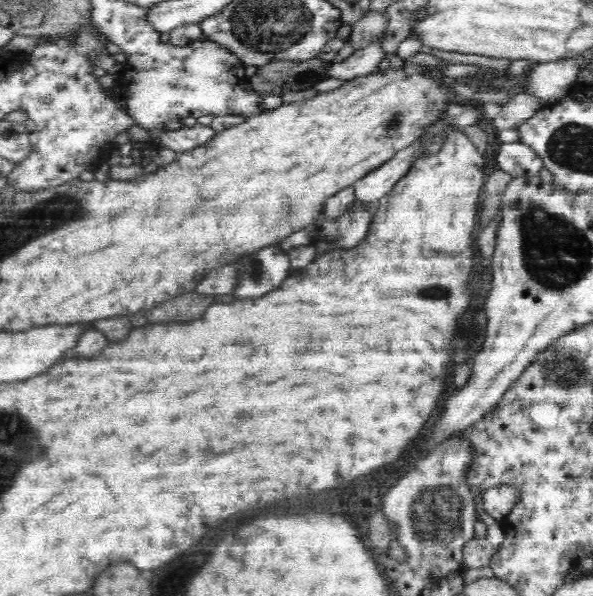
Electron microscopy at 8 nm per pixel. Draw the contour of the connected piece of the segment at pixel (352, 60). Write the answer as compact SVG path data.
M384 35L370 42L370 45L355 50L349 58L337 64L333 63L326 71L326 76L332 79L352 80L360 75L370 75L378 71L380 61L386 59L386 51L382 48L383 39Z

